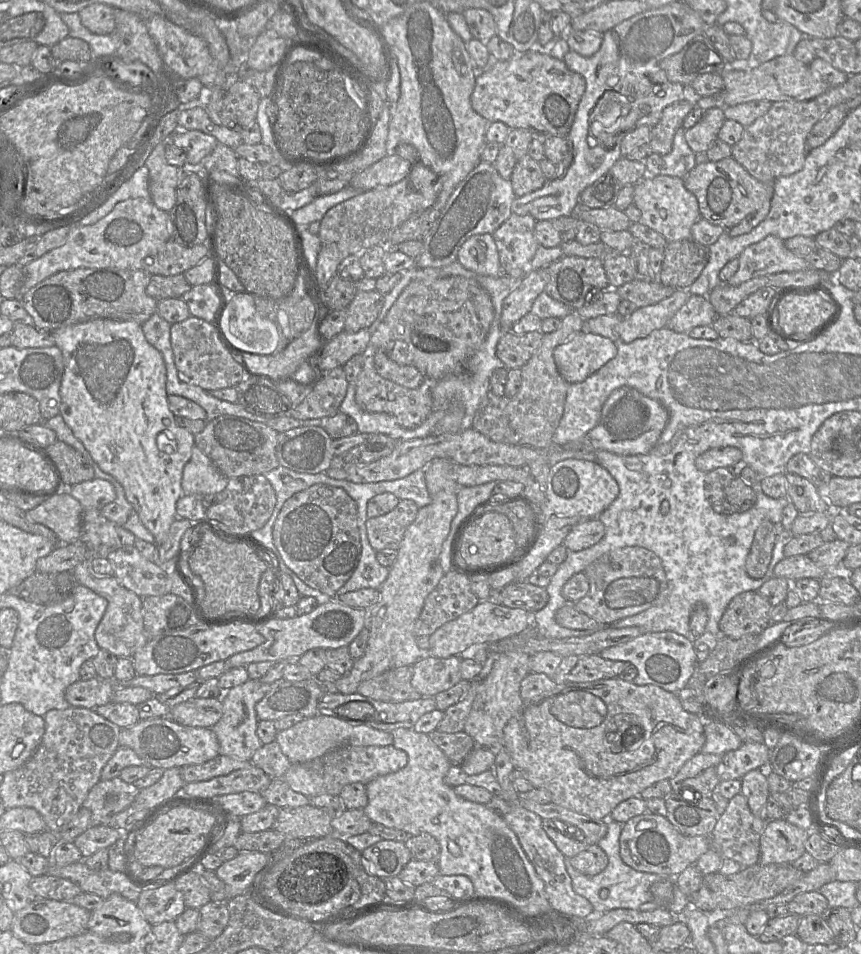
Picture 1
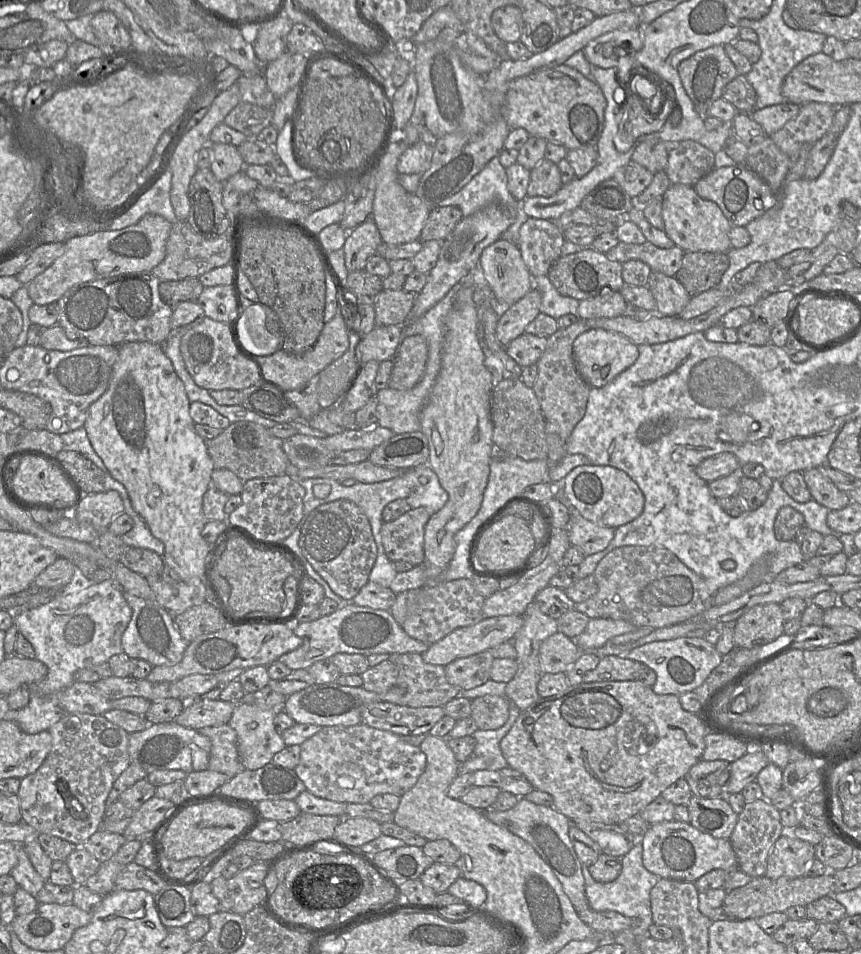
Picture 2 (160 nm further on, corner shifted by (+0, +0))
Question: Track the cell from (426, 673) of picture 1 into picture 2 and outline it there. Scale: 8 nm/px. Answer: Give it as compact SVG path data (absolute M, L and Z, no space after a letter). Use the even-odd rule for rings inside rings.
M490 650L452 661L444 666L447 681L462 690L480 686L490 679L494 661Z

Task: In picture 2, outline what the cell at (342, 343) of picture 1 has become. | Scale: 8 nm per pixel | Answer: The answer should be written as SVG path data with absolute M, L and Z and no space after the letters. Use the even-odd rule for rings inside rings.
M403 325L375 327L361 336L356 345L356 357L361 364L376 360L391 360L403 338Z

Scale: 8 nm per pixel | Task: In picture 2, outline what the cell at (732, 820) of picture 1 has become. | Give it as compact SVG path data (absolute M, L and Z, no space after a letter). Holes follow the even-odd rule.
M763 798L747 803L739 813L735 828L729 837L737 857L738 868L751 877L765 876L768 854L777 839L786 831L781 823L780 811L770 801Z

